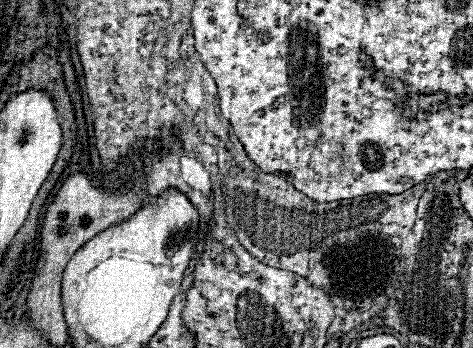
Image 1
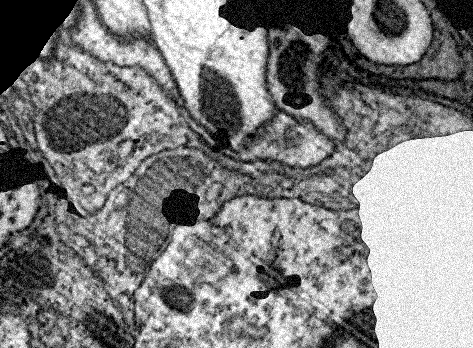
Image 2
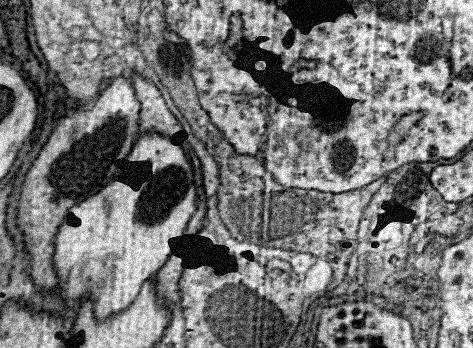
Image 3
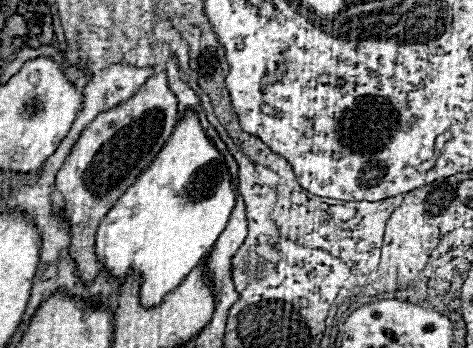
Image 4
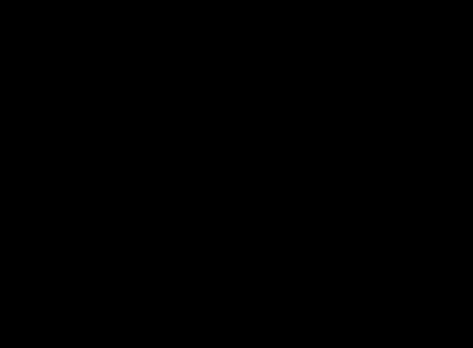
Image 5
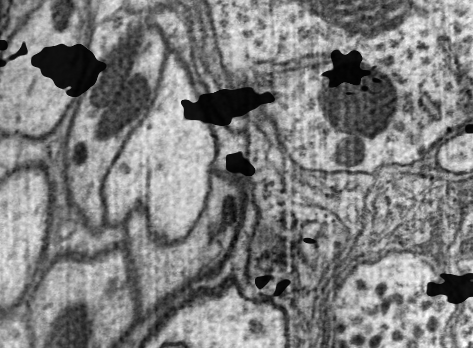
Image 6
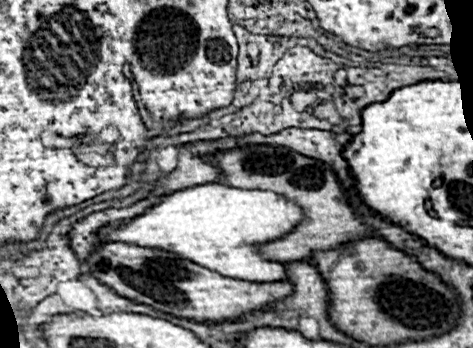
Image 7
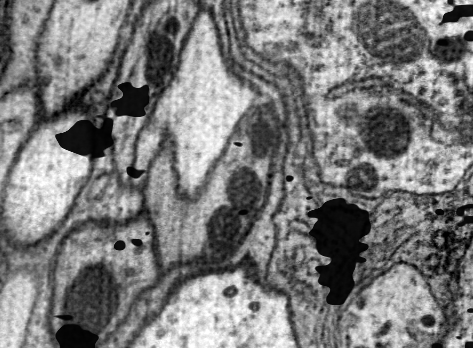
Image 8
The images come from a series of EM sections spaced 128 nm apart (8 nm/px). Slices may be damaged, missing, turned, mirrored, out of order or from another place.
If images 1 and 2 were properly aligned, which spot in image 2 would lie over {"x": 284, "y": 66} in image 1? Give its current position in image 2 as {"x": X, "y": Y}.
{"x": 304, "y": 271}

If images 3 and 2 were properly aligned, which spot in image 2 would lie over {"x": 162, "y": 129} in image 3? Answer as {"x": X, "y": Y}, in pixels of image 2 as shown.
{"x": 289, "y": 156}

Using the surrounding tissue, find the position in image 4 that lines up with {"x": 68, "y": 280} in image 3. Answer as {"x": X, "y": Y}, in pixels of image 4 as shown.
{"x": 98, "y": 289}

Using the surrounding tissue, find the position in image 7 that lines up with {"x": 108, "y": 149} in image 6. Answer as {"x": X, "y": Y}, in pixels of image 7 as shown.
{"x": 239, "y": 289}

